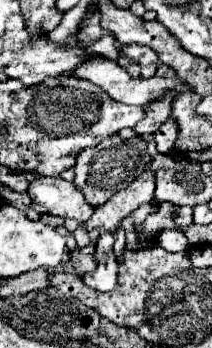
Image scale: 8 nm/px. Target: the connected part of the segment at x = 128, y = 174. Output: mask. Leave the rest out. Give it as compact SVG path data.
M110 136L104 142L100 142L98 146L84 150L78 154L76 158L76 178L74 184L82 190L82 194L86 196L86 200L92 206L100 206L102 202L106 202L112 194L116 194L118 190L122 190L122 186L130 186L130 182L134 182L134 178L138 178L138 174L144 174L144 166L150 164L150 154L148 154L148 144L146 140L142 140L140 136L134 138L120 138L120 136Z

